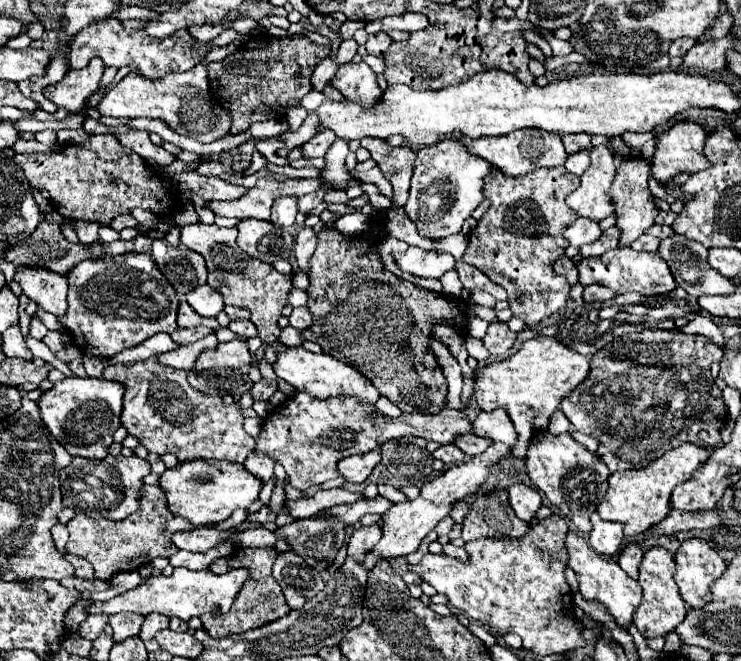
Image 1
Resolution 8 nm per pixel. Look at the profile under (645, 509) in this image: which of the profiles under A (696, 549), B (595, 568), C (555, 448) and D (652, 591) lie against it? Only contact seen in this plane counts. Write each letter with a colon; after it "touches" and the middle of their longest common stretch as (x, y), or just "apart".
A: apart
B: apart
C: touches (604, 493)
D: apart

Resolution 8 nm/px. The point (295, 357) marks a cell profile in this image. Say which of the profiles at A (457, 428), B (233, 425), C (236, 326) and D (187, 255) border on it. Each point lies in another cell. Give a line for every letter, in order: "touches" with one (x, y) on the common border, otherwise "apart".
A: touches (336, 396)
B: apart
C: apart
D: apart

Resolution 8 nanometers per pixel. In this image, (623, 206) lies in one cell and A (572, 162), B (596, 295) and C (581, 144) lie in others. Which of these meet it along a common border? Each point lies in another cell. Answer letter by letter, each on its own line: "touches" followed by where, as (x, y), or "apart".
A: apart
B: apart
C: apart

